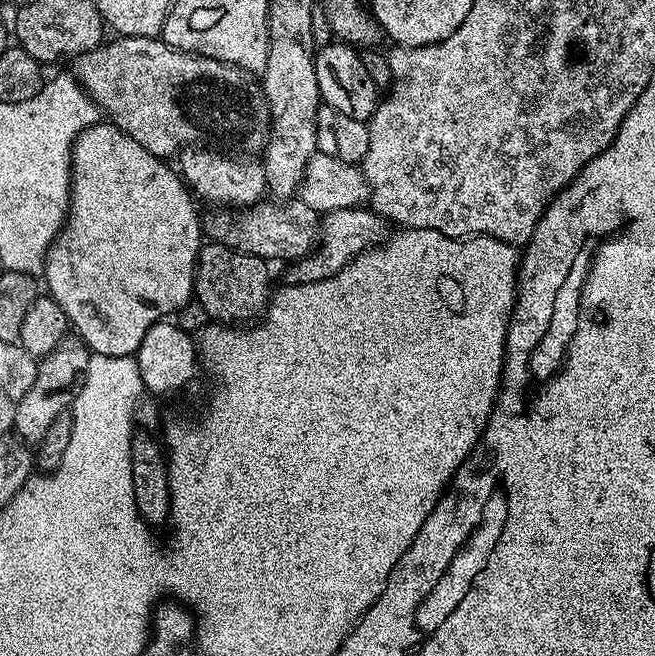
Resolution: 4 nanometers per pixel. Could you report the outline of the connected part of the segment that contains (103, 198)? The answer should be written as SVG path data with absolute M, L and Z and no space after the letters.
M104 122L99 126L87 128L80 137L77 138L75 146L72 148L72 195L68 202L68 218L64 222L55 242L48 248L48 256L44 260L44 270L42 280L48 283L47 291L52 300L62 306L66 314L69 325L74 329L75 335L84 341L89 353L112 356L132 356L140 348L142 338L146 338L146 330L161 323L171 312L176 312L179 308L184 308L194 296L194 285L196 282L196 259L202 247L200 232L202 236L202 224L200 228L200 216L196 213L197 201L187 184L184 183L179 171L172 168L167 159L150 154L146 146L138 146L134 138L130 138L126 133L111 123Z

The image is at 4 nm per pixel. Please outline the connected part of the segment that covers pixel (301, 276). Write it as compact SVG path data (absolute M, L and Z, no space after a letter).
M364 206L323 213L320 221L320 243L314 252L295 261L289 267L292 269L285 274L283 283L289 285L322 282L326 278L338 274L338 270L346 267L355 256L361 256L369 248L383 245L389 232L389 221L385 220L383 216L379 216L375 210L369 210Z

